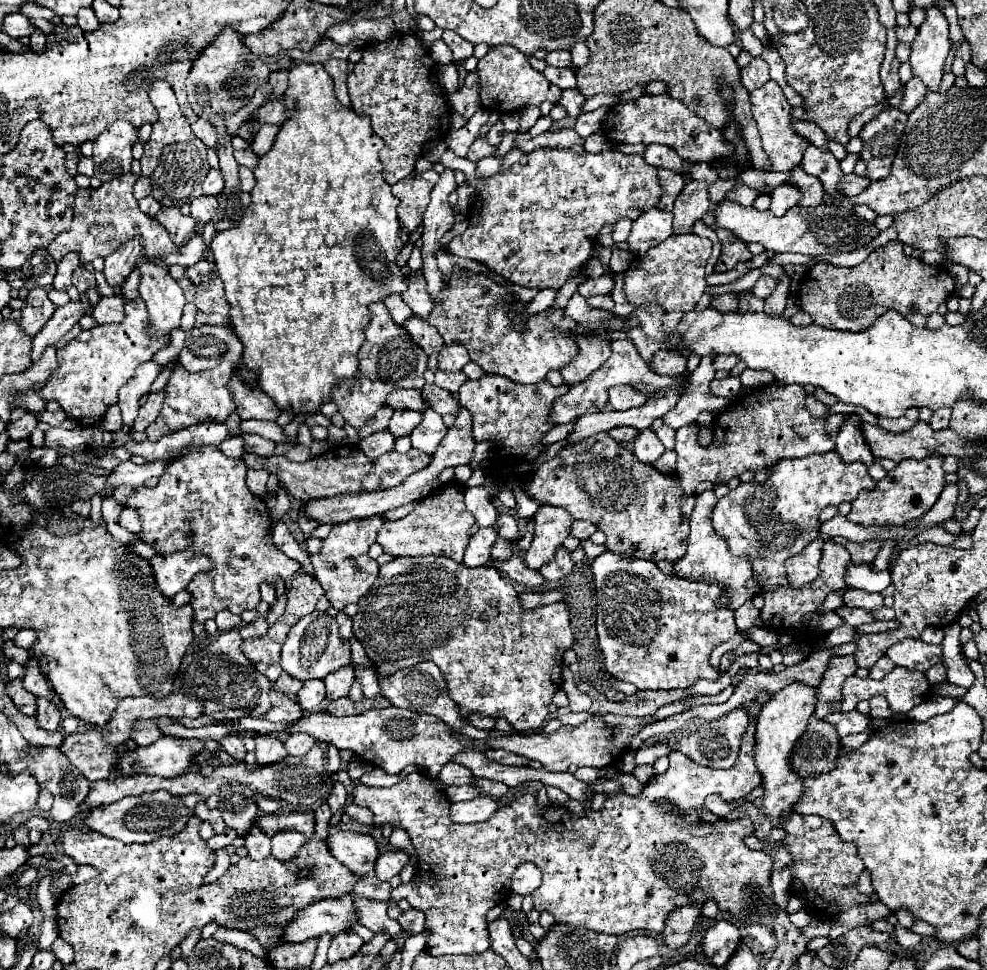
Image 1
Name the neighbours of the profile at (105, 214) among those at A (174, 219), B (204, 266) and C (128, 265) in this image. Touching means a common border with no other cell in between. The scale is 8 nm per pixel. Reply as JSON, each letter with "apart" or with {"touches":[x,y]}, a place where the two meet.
{"A":{"touches":[169,234]},"B":{"touches":[194,264]},"C":{"touches":[127,242]}}

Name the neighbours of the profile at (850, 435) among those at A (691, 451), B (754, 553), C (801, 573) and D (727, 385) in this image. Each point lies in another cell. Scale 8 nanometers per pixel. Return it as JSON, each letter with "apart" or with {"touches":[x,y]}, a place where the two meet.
{"A":{"touches":[840,430]},"B":{"touches":[849,462]},"C":"apart","D":"apart"}

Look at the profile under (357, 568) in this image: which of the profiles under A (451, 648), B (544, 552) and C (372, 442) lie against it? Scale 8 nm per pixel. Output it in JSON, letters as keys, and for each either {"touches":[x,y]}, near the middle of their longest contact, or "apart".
{"A":{"touches":[371,586]},"B":"apart","C":"apart"}

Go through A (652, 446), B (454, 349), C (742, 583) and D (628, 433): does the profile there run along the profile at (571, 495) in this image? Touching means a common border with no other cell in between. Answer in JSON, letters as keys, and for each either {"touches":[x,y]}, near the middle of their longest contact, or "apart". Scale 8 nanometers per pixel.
{"A":{"touches":[638,457]},"B":"apart","C":{"touches":[688,531]},"D":{"touches":[616,440]}}

